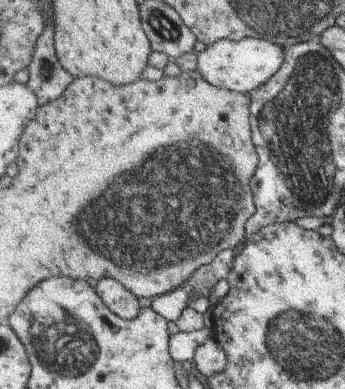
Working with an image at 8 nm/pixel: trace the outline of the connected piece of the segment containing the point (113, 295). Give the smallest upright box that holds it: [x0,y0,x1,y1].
[95,277,142,320]

